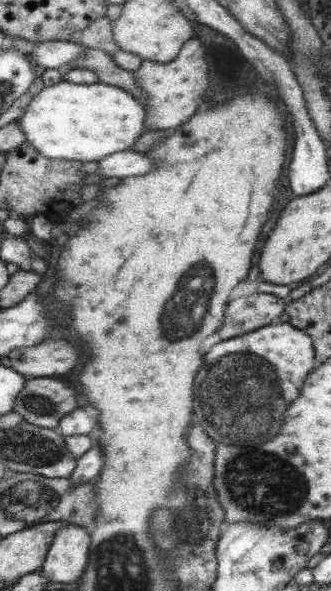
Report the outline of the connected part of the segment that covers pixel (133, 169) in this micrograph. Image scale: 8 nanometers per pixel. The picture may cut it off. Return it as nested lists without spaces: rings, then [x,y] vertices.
[[[124,150],[114,153],[97,162],[96,174],[103,178],[126,178],[144,175],[146,171],[152,169],[153,163],[145,154]]]

